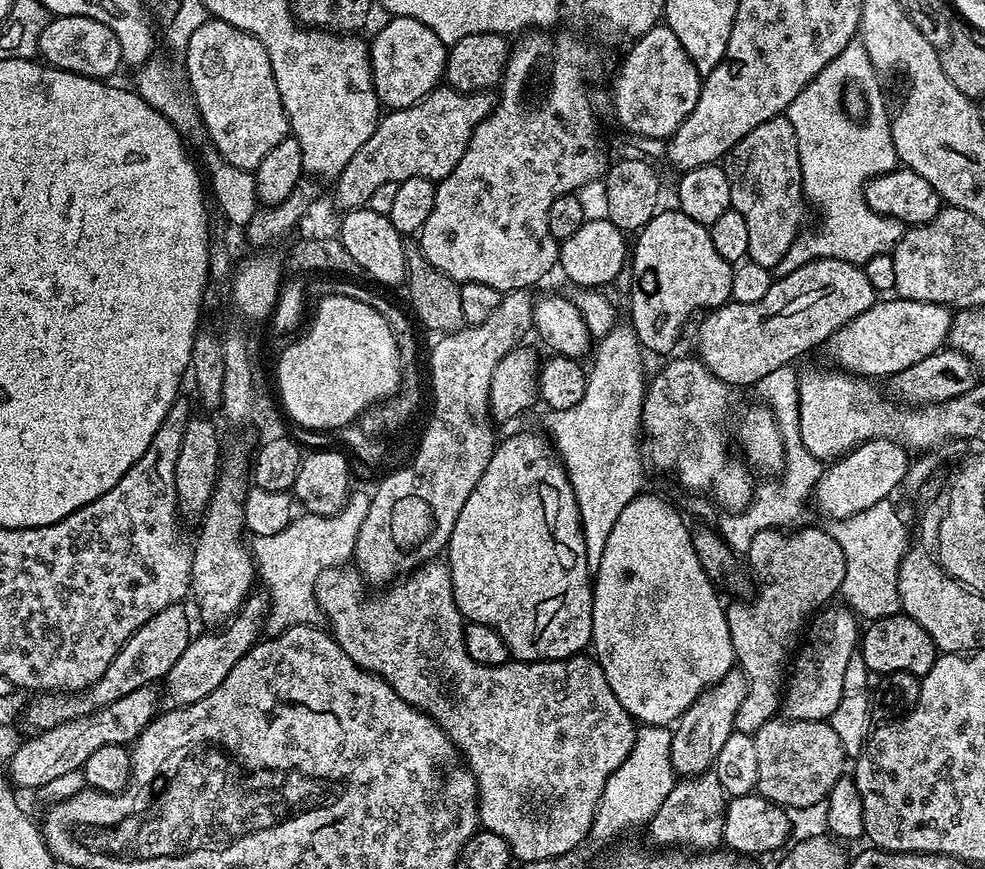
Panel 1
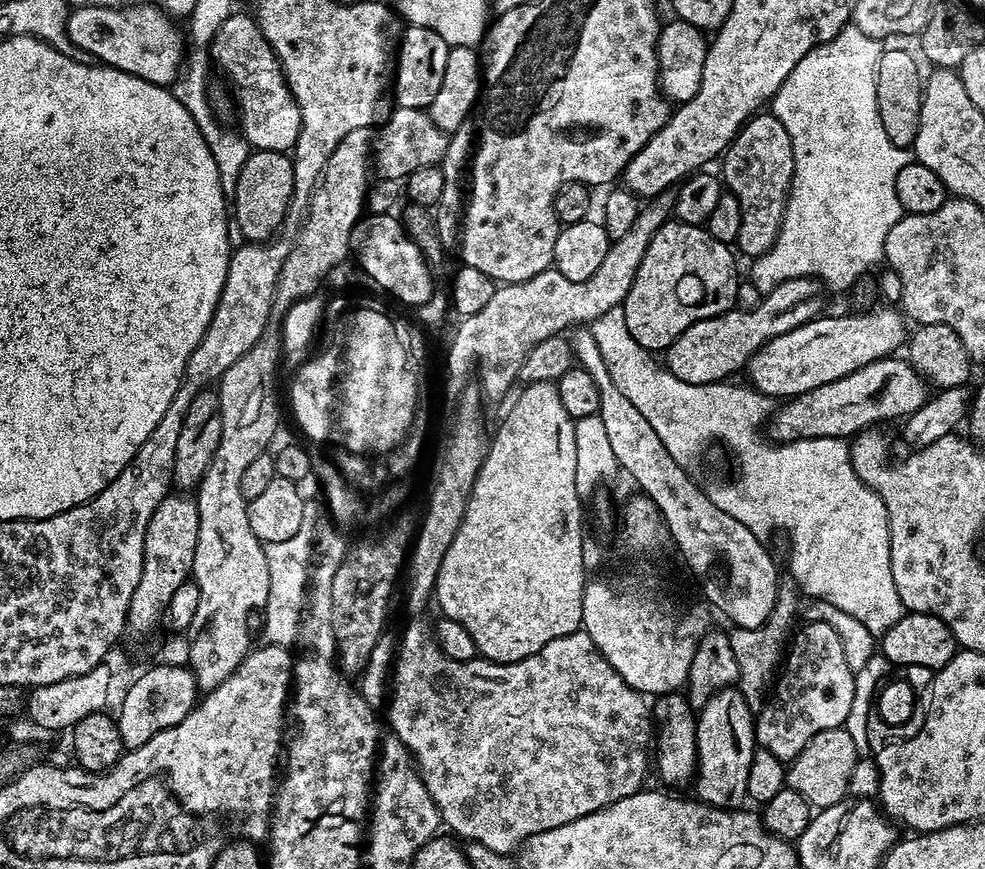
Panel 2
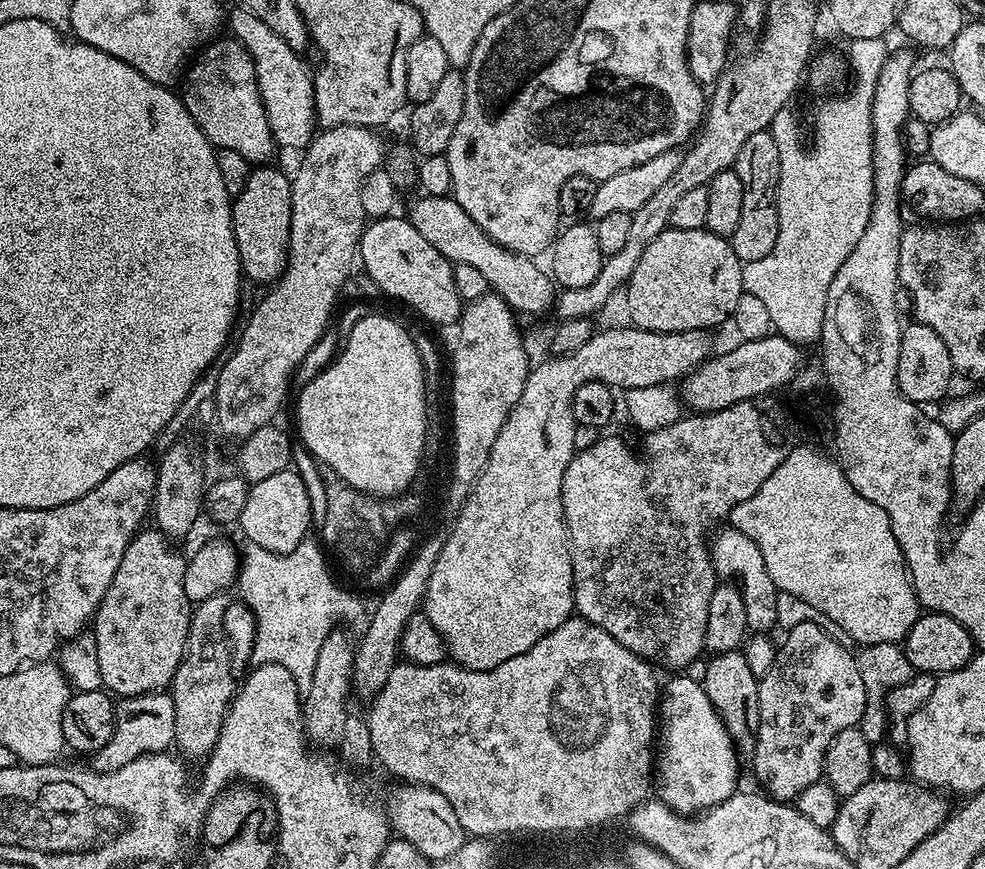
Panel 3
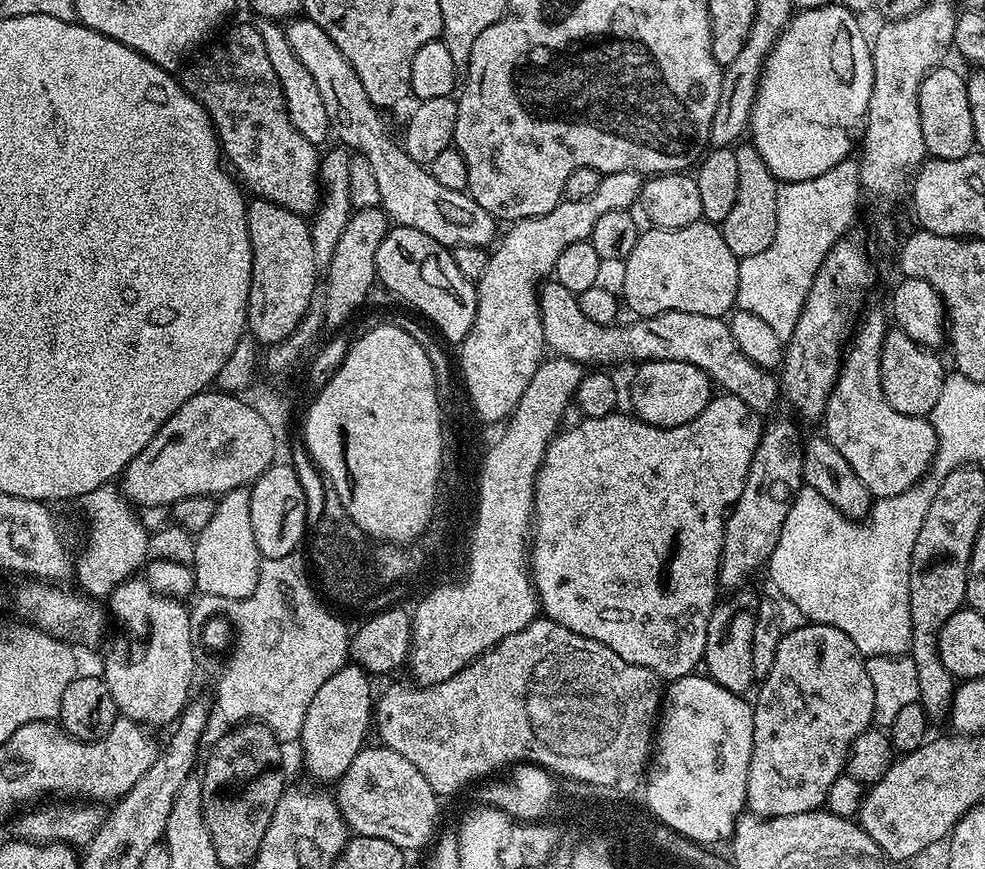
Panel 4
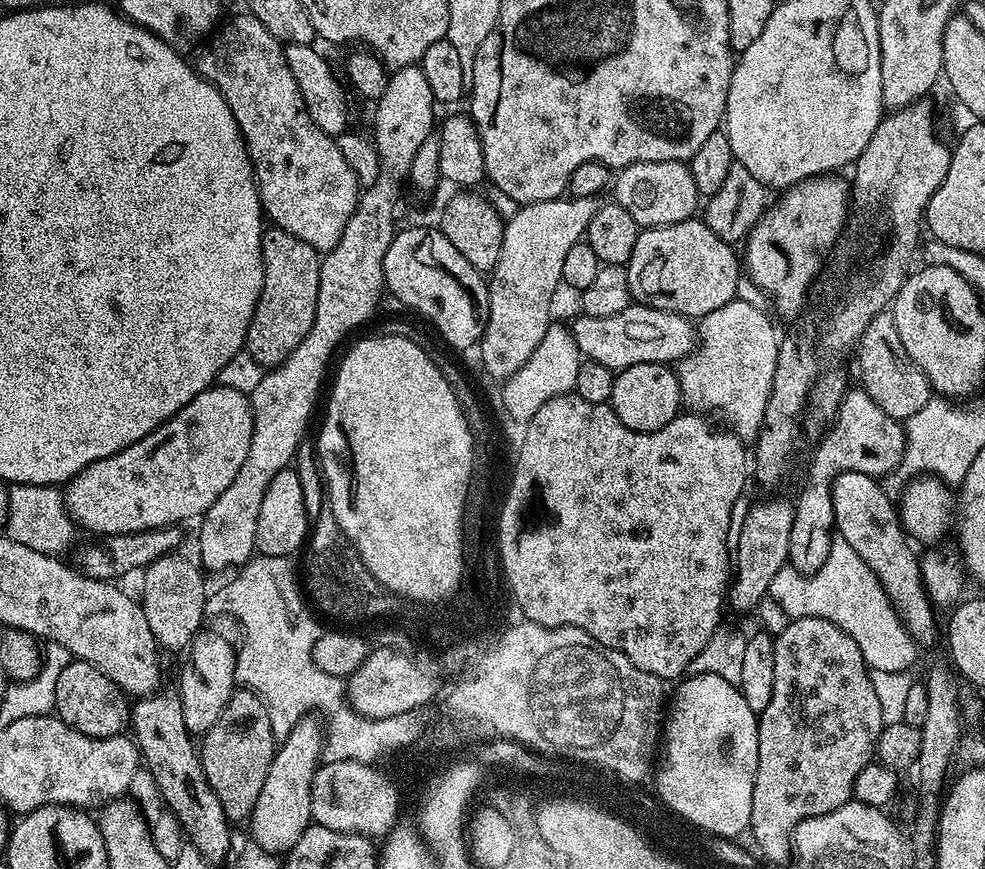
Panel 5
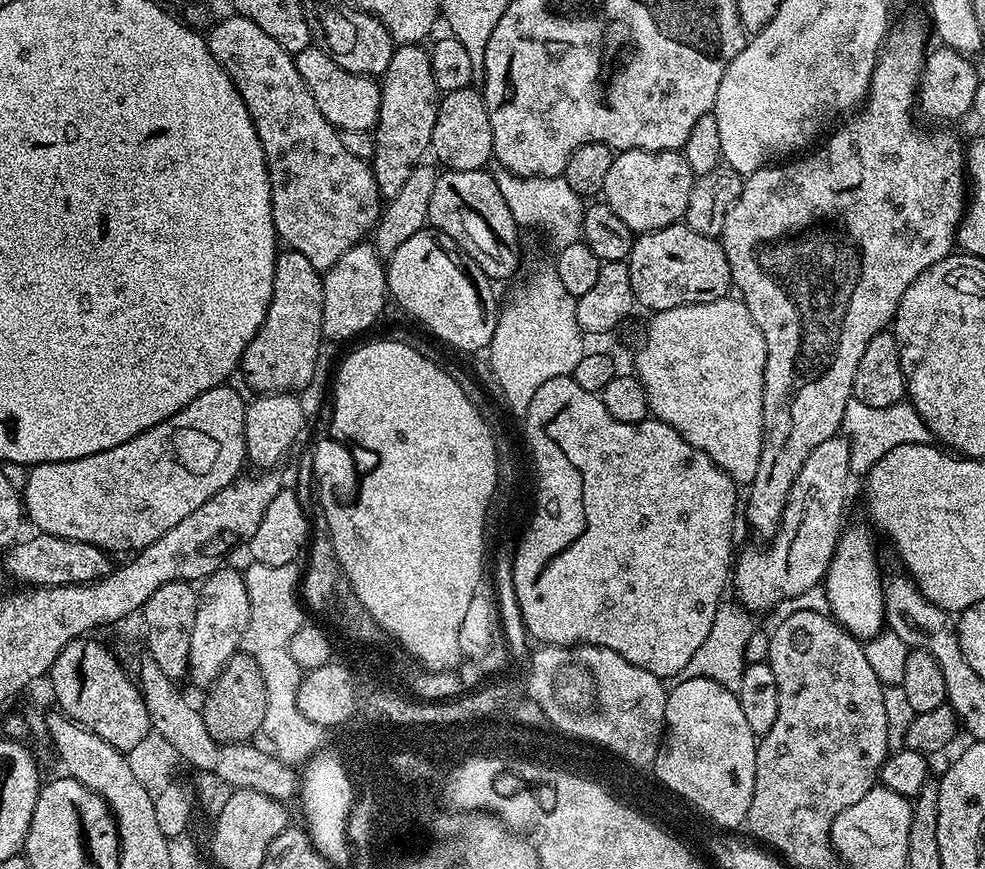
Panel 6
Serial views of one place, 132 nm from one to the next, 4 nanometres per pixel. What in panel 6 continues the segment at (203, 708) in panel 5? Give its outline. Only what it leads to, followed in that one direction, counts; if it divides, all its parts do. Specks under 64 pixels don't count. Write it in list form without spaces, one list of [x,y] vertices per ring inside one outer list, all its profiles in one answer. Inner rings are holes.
[[[228,567],[217,568],[198,588],[194,634],[190,634],[187,679],[193,680],[201,690],[216,681],[226,662],[241,651],[244,631],[250,622],[250,594],[246,594],[246,582],[239,571]]]

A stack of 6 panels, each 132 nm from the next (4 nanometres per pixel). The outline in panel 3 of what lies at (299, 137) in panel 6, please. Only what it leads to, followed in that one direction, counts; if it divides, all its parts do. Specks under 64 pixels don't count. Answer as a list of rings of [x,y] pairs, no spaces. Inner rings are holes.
[[[234,38],[227,39],[213,40],[189,63],[182,77],[182,99],[190,118],[198,122],[202,134],[206,134],[213,148],[225,148],[249,160],[249,165],[264,166],[271,161],[268,159],[272,151],[277,151],[278,145],[272,136],[270,122],[266,118],[264,103],[256,85],[254,62],[246,46]]]

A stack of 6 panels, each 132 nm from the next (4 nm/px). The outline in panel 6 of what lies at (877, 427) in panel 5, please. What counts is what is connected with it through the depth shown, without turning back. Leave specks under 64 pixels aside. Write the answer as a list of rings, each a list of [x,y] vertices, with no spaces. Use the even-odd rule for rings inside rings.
[[[834,435],[826,442],[822,442],[822,446],[817,446],[811,452],[810,458],[806,458],[798,478],[794,478],[794,486],[790,486],[780,525],[776,535],[767,541],[768,548],[748,548],[741,556],[739,553],[735,557],[730,584],[733,589],[736,587],[735,599],[748,612],[771,613],[783,600],[792,600],[796,596],[811,592],[823,581],[832,555],[836,552],[836,543],[840,540],[842,529],[845,527],[844,495],[848,492],[851,459],[852,449],[839,435]]]

